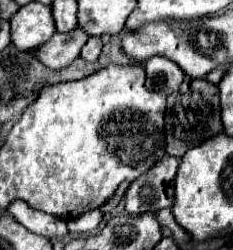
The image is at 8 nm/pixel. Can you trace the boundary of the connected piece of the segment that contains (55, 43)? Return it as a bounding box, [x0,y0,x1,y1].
[36,29,88,69]

